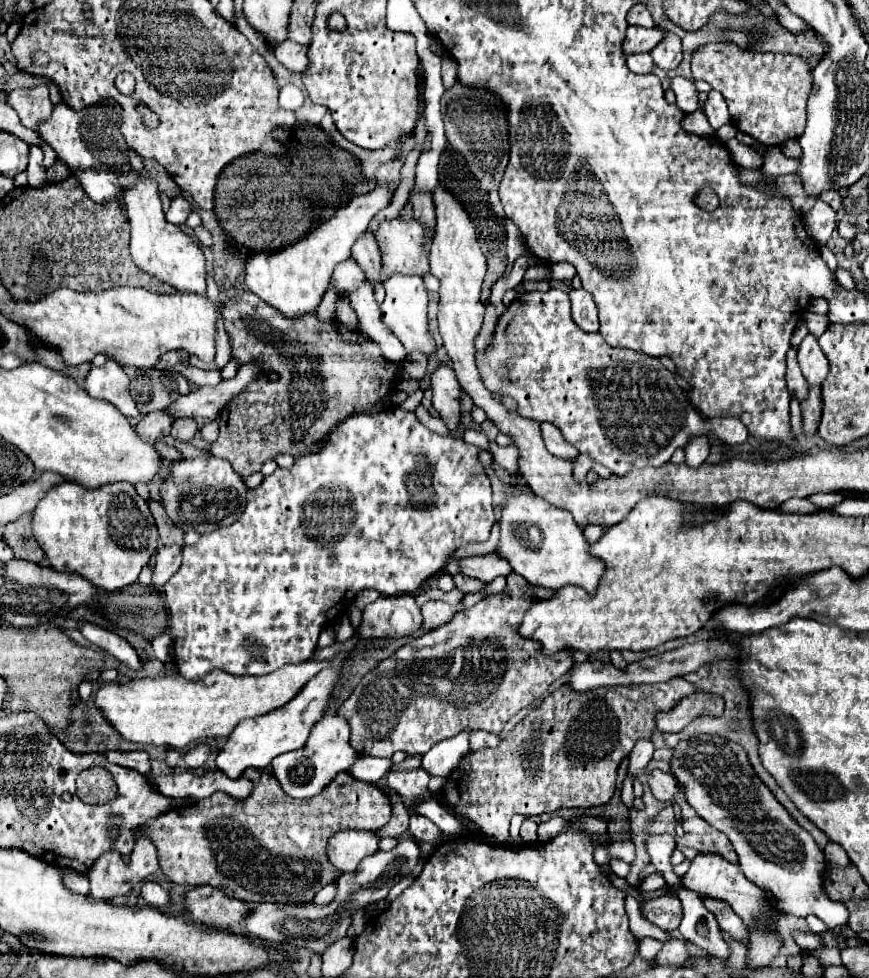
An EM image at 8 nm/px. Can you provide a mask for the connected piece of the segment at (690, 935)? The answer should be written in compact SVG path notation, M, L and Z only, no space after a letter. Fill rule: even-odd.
M683 888L679 894L683 904L683 920L679 926L681 936L687 942L693 942L701 950L705 950L709 956L715 958L727 958L729 950L721 936L721 930L717 926L715 916L703 906L697 892L689 892L689 888Z

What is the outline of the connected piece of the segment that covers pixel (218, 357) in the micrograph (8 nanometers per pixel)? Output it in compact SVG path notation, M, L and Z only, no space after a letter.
M219 312L217 320L217 354L215 354L215 364L217 368L223 368L231 360L231 344L229 344L229 334L223 324L223 314Z

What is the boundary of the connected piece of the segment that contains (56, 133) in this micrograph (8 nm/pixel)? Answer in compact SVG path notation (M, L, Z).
M103 100L81 112L71 110L67 104L57 104L47 122L41 122L41 136L53 146L57 156L73 168L93 168L119 174L125 164L129 164L129 148L121 136L121 116L123 108L115 100Z

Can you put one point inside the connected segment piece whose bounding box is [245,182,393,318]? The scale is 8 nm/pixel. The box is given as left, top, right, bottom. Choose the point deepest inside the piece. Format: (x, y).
(294, 280)

